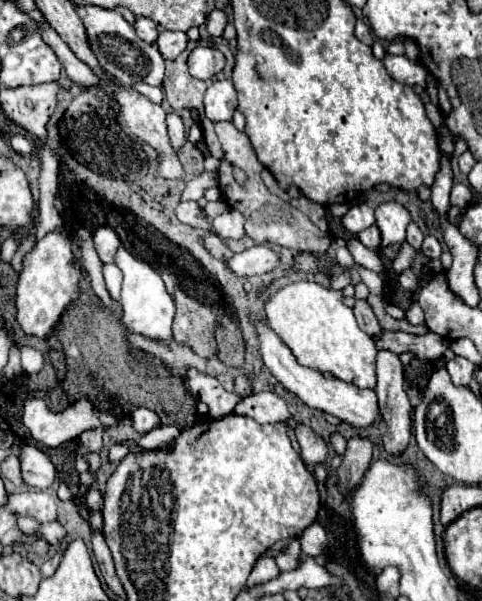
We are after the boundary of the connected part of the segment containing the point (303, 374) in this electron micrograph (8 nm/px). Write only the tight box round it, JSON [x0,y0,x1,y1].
[255,321,379,425]

